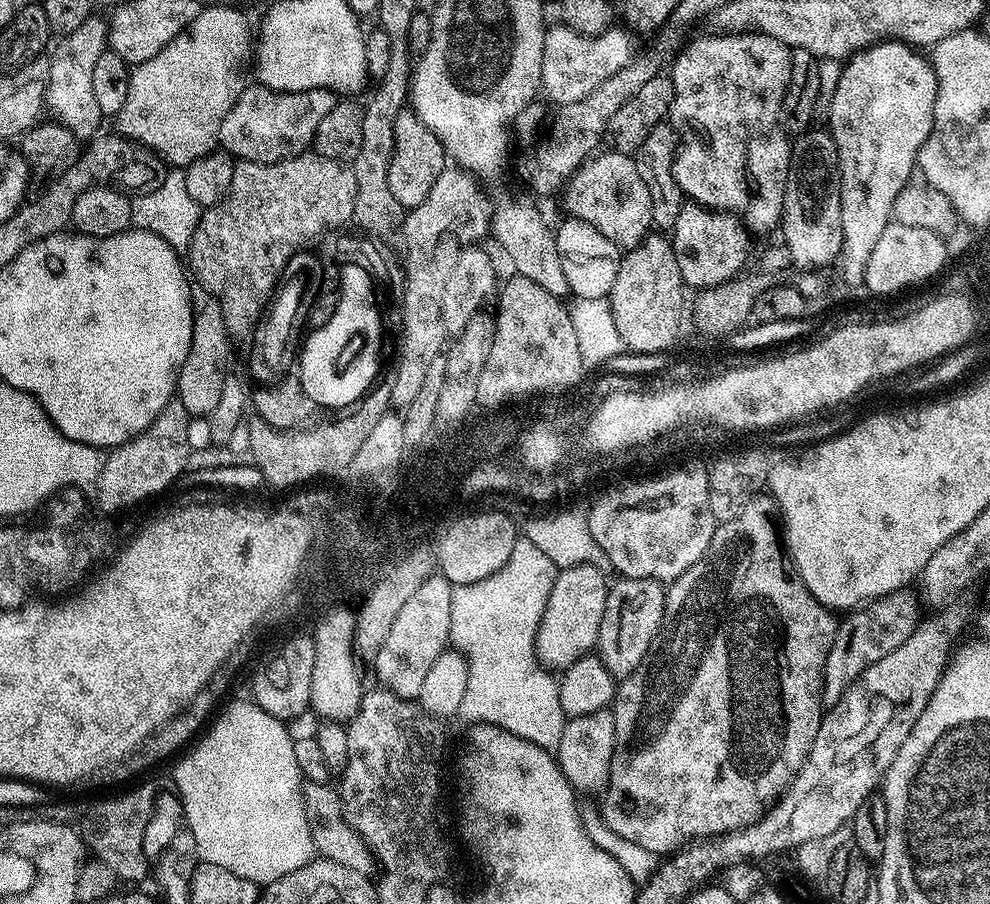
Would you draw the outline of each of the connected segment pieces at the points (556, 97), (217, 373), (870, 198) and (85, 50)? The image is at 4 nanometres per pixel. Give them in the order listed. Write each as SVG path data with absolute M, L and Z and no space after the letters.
M563 22L557 23L557 28L549 27L544 33L542 46L540 83L543 95L556 106L578 102L586 98L594 86L602 86L606 78L618 74L618 70L632 63L637 55L633 33L621 28L613 26L597 36L583 36L567 28Z
M204 294L201 297L201 300L197 299L194 304L190 350L186 354L186 362L182 362L180 372L176 376L175 395L192 418L211 417L214 406L218 406L218 398L222 398L226 379L224 363L228 360L228 344L230 345L230 337L222 318L222 308L211 296Z
M883 40L878 44L873 44L871 48L865 48L863 52L851 57L843 65L840 78L838 80L838 90L834 94L834 98L830 101L827 105L828 108L828 120L832 125L830 125L830 131L832 133L832 137L834 138L834 142L838 146L838 154L840 155L840 185L842 186L842 216L848 216L848 220L852 220L852 216L856 216L856 212L860 212L860 216L864 216L864 220L876 220L875 228L878 228L881 232L884 231L885 226L890 223L893 211L894 211L894 204L896 200L896 196L900 193L903 188L909 184L911 181L910 174L911 172L915 171L918 159L919 159L919 152L920 148L924 144L926 138L929 136L929 132L933 126L933 110L934 110L934 102L937 100L937 78L936 72L933 70L931 61L924 55L924 57L920 56L921 54L917 49L914 49L911 45L906 44L903 41L897 40Z
M94 14L82 22L74 34L63 37L59 43L50 52L48 93L44 96L47 111L52 111L50 116L53 121L68 128L76 137L95 137L101 131L102 117L98 102L94 102L94 65L108 48L108 21L104 18L99 20L99 15Z

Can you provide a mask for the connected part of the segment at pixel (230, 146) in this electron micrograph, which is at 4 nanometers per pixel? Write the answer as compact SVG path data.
M248 86L242 95L234 102L233 108L226 114L222 122L219 147L240 160L256 160L259 164L269 164L271 160L283 160L286 156L297 155L311 145L322 118L330 114L336 105L337 97L327 88L311 88L305 92L275 92L273 88L263 86Z

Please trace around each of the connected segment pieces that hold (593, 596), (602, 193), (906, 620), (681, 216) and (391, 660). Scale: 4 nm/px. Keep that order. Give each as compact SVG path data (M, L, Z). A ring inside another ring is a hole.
M595 563L579 564L573 568L559 569L556 573L556 581L550 590L536 635L537 653L549 669L569 668L578 658L589 655L596 648L610 587L610 580L596 568L599 567Z
M601 151L572 173L564 192L564 208L569 217L590 222L621 250L636 248L649 235L652 223L652 199L635 159L627 152Z
M900 589L853 609L839 621L822 674L821 703L825 707L836 705L865 670L906 642L919 623L918 606L919 597L911 589Z
M685 203L683 210L678 214L678 222L670 230L670 239L674 254L678 258L678 270L689 289L703 290L721 284L735 277L744 268L742 266L748 260L750 233L744 221L733 213L705 208L703 204Z
M439 574L426 578L422 586L410 599L402 605L402 610L398 613L398 618L390 625L390 632L386 634L386 642L382 642L382 650L378 650L374 667L376 667L376 676L381 685L393 689L405 698L419 697L422 690L422 682L426 679L426 673L430 666L438 662L438 658L449 647L450 641L450 598L452 597L453 585L449 584L445 576Z

